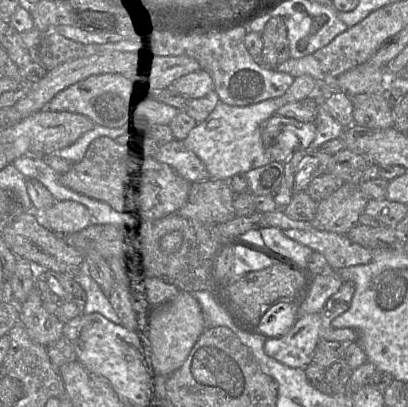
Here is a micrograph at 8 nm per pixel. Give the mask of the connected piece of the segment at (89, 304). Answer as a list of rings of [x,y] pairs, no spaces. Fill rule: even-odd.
[[[86,271],[78,272],[73,277],[85,293],[83,314],[99,313],[114,324],[121,324],[108,298],[98,283]]]

